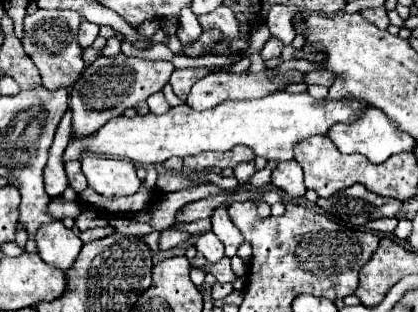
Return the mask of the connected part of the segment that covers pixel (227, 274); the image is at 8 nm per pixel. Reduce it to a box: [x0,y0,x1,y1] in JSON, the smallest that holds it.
[203,257,237,283]

